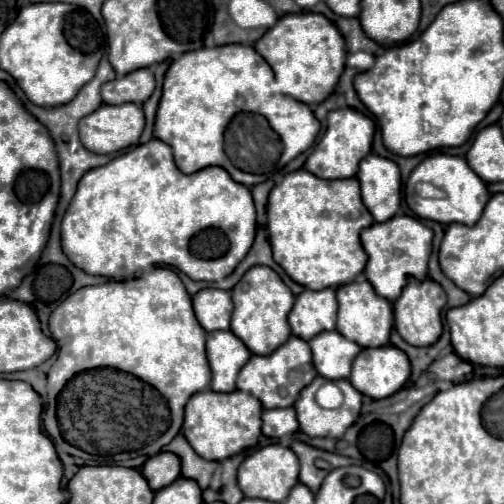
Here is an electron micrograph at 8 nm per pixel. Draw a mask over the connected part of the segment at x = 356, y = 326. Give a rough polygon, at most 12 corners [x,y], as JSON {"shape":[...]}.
{"shape":[[365,282],[337,288],[337,332],[361,348],[389,342],[391,304]]}

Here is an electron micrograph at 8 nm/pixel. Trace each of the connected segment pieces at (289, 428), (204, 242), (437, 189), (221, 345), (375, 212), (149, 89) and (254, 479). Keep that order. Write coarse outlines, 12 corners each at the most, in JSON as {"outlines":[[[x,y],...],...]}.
{"outlines":[[[293,408],[263,410],[263,434],[297,432]],[[157,138],[85,172],[61,248],[95,276],[227,278],[251,190]],[[433,154],[409,176],[423,220],[473,226],[489,192],[465,158]],[[229,330],[207,334],[211,390],[233,392],[251,358]],[[369,154],[359,164],[363,204],[375,222],[397,214],[401,174]],[[149,68],[101,88],[107,104],[143,104],[155,90]],[[291,448],[247,456],[237,484],[247,498],[283,502],[299,482]]]}

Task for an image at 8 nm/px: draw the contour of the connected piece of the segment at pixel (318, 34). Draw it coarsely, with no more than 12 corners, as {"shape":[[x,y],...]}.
{"shape":[[287,14],[257,42],[281,94],[321,104],[345,70],[323,16]]}

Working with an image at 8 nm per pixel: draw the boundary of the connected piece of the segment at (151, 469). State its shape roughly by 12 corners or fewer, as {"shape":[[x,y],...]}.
{"shape":[[159,452],[143,464],[153,492],[181,476],[181,462]]}

